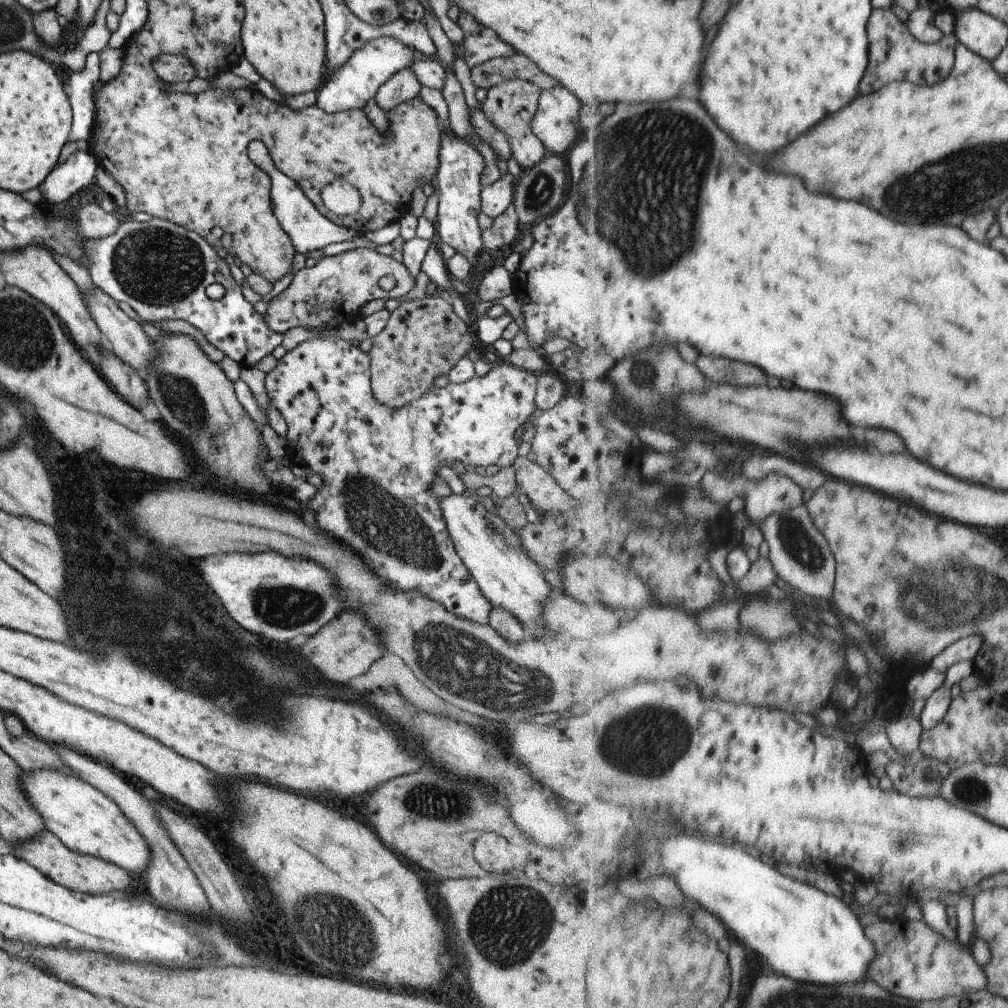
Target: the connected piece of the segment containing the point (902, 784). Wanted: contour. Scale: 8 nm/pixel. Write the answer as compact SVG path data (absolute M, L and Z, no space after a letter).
M929 757L918 761L916 766L894 761L888 768L896 788L913 797L941 796L942 785L951 771L948 763Z

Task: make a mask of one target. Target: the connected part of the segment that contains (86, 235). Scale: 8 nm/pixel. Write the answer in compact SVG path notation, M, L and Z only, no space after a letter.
M91 203L78 209L77 232L84 239L103 239L116 232L122 214L105 212L99 204Z

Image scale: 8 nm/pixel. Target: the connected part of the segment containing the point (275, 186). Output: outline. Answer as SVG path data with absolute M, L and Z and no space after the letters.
M251 141L248 145L248 156L251 162L266 171L271 178L271 205L274 216L277 218L280 226L290 237L295 251L300 254L308 254L314 250L322 250L328 244L336 242L346 242L358 237L357 231L344 228L328 220L316 207L310 202L310 199L304 194L304 191L297 185L295 180L280 172L271 159L269 150L262 141Z

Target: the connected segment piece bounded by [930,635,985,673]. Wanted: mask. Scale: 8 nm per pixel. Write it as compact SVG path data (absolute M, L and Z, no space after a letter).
M972 635L967 639L960 639L958 643L954 643L940 656L937 656L930 666L946 673L946 670L950 670L950 666L954 666L958 662L974 661L981 651L984 641L982 635Z

